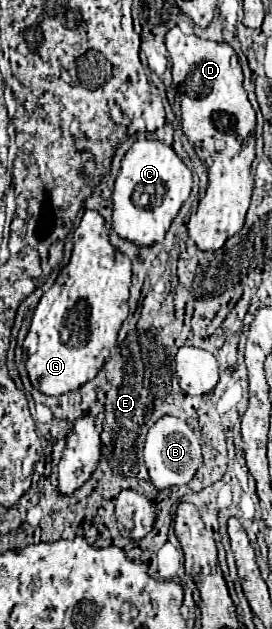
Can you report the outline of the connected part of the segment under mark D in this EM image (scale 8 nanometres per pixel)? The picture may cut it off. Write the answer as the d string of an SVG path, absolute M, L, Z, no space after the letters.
M176 26L166 34L166 48L172 60L174 84L180 90L182 132L204 154L204 160L212 160L208 166L208 188L196 214L190 216L188 232L200 250L218 250L230 236L242 230L250 206L254 188L250 166L256 156L256 112L248 102L242 86L242 66L230 44L202 40L196 34L184 34Z

